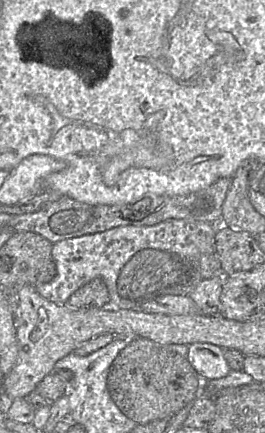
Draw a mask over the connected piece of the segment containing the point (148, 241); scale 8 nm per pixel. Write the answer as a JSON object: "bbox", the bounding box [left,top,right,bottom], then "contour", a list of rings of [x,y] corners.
{"bbox":[35,219,218,310],"contour":[[[170,219],[162,221],[152,226],[131,226],[131,225],[119,226],[103,232],[87,234],[79,237],[73,237],[58,241],[52,244],[52,251],[51,251],[52,258],[56,265],[56,271],[57,271],[56,275],[50,282],[36,285],[35,290],[40,296],[47,299],[48,301],[51,301],[56,304],[65,304],[68,298],[81,286],[83,286],[84,284],[88,283],[89,281],[95,278],[100,278],[105,282],[110,294],[109,306],[115,309],[129,309],[129,310],[138,310],[138,307],[141,304],[166,295],[189,296],[189,294],[203,280],[200,274],[200,260],[202,256],[207,254],[212,254],[214,252],[214,242],[215,242],[217,225],[218,224],[190,221],[185,219]]]}

